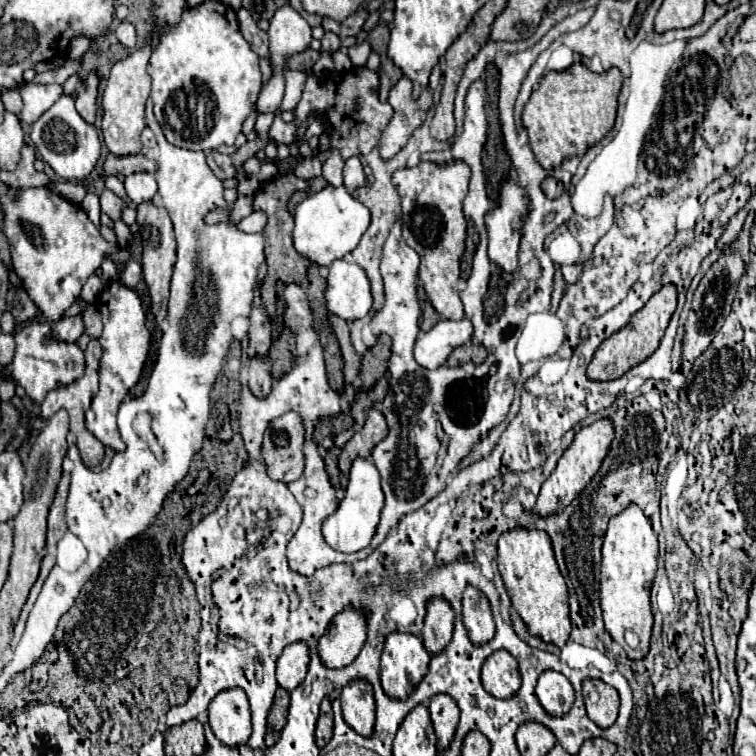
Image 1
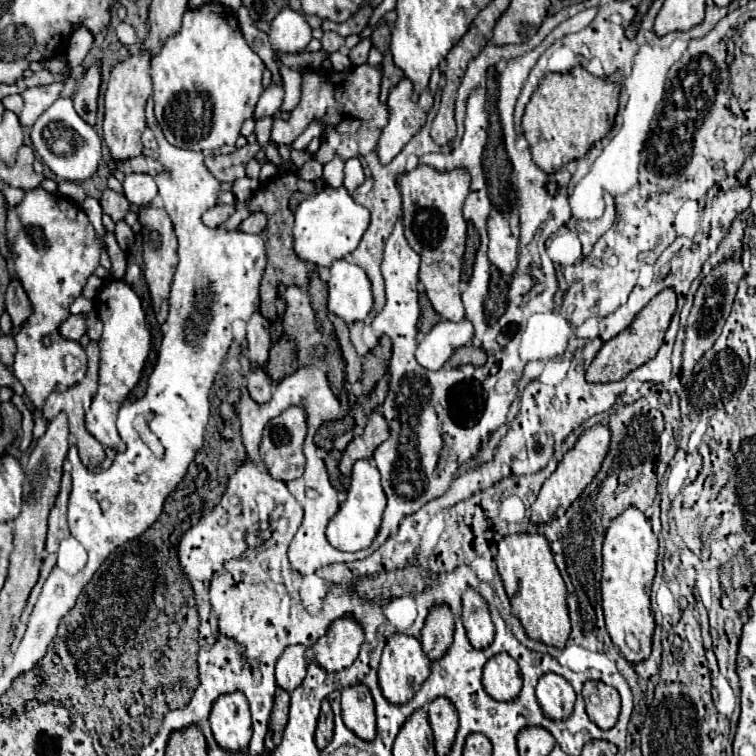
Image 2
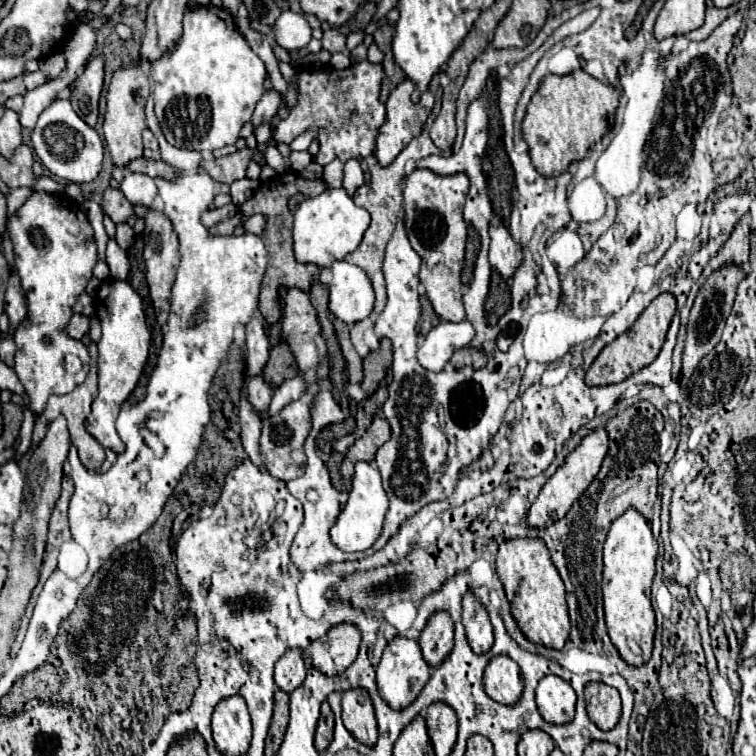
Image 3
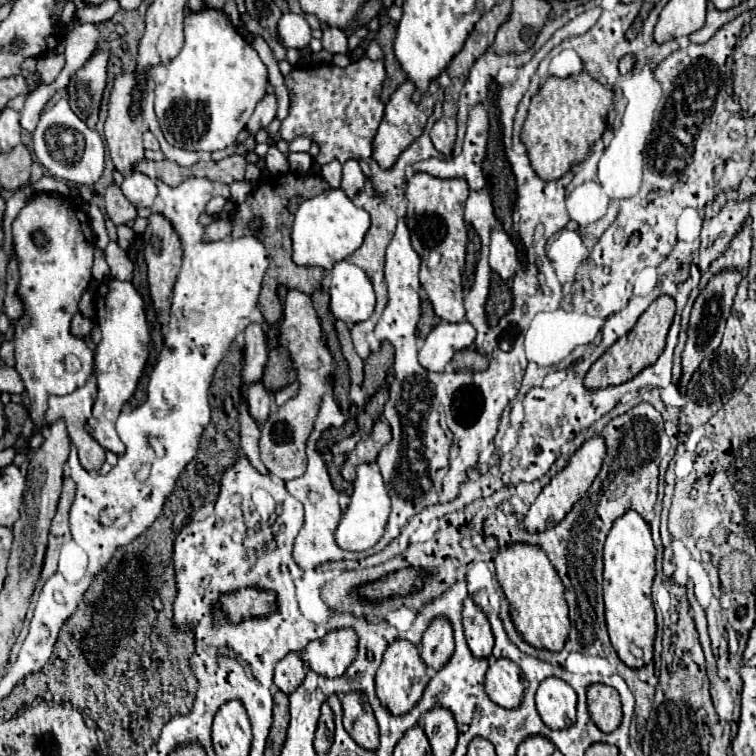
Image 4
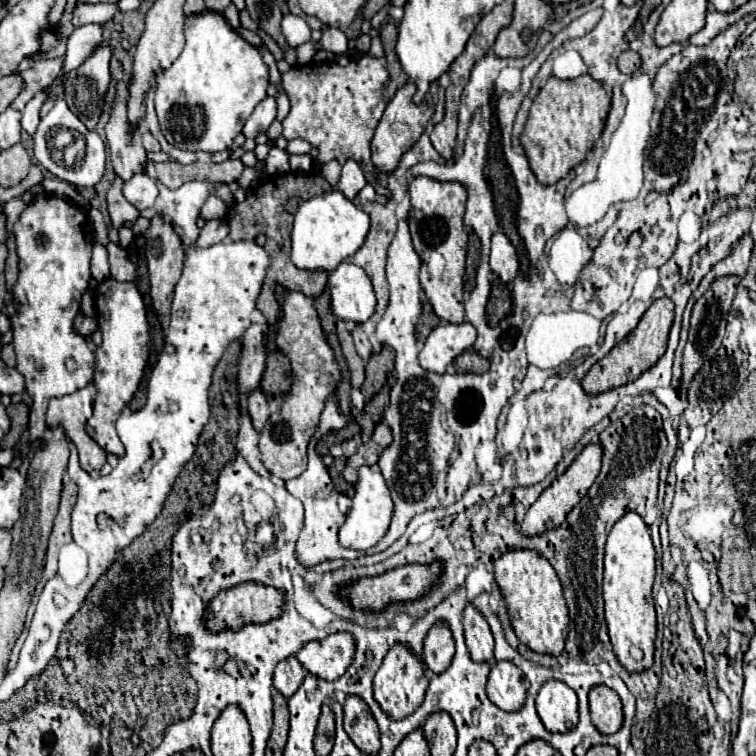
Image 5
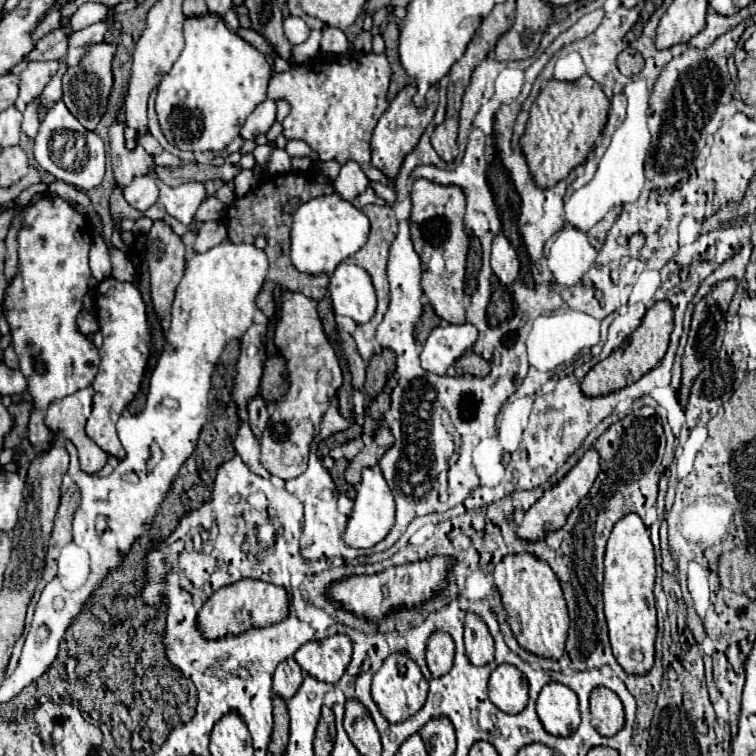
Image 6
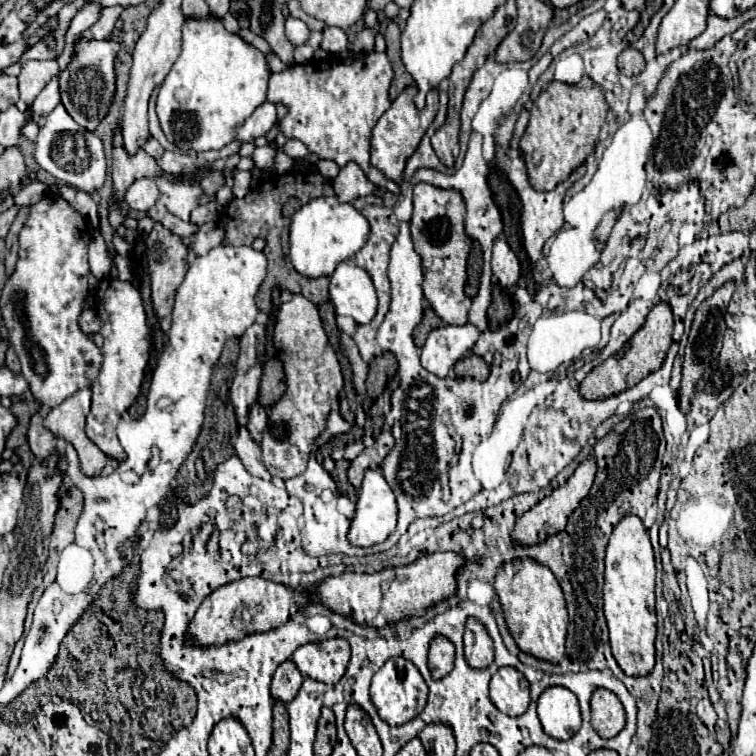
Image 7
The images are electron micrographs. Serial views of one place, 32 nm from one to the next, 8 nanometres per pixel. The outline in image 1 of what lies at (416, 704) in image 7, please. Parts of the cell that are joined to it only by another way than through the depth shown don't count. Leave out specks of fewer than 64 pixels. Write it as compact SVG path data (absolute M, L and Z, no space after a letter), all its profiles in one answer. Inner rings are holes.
M392 632L382 650L380 682L392 700L406 700L428 674L430 656L414 634Z

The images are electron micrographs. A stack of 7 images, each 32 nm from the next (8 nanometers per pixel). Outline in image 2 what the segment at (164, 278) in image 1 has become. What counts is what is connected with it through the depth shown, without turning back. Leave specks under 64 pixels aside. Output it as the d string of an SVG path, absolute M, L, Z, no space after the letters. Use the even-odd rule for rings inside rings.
M142 208L138 220L142 222L142 238L144 238L144 278L148 282L150 288L150 298L152 298L152 306L156 312L156 318L160 324L166 322L168 318L168 296L170 296L170 286L172 286L172 278L178 266L178 242L176 242L176 234L172 228L172 222L168 218L168 214L164 210L158 208Z

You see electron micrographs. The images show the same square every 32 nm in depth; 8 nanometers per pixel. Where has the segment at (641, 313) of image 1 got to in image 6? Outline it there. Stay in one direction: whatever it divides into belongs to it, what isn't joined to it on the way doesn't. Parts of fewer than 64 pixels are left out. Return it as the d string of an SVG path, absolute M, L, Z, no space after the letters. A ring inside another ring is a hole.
M662 300L662 302L656 302L648 314L644 316L642 324L638 330L634 330L630 334L630 338L618 348L614 350L606 360L602 360L600 364L596 364L588 374L586 378L582 380L582 394L588 396L588 398L596 398L596 396L606 396L610 392L616 392L616 390L622 390L634 382L638 382L644 374L648 374L650 370L654 370L660 360L664 358L666 350L668 350L668 344L670 344L670 334L672 334L672 328L674 328L674 312L672 312L672 306L668 300Z

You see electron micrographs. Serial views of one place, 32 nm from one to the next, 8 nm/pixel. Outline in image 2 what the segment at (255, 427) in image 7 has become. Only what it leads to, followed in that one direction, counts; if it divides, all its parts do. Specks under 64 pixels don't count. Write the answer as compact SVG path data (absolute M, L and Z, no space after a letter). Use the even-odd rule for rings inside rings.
M264 368L250 372L248 382L246 382L246 388L248 388L250 398L252 398L256 404L266 404L266 402L270 402L270 396L272 396L272 380L266 376Z

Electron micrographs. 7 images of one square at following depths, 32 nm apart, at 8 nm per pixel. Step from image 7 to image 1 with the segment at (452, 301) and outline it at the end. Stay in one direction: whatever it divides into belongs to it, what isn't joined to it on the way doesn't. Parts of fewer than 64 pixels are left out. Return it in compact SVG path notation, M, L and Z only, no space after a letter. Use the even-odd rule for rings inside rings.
M420 162L416 168L396 170L394 186L402 198L402 236L420 256L418 278L442 318L462 320L464 306L458 292L460 258L464 254L466 220L462 216L462 200L468 194L470 168L464 162L436 166Z

